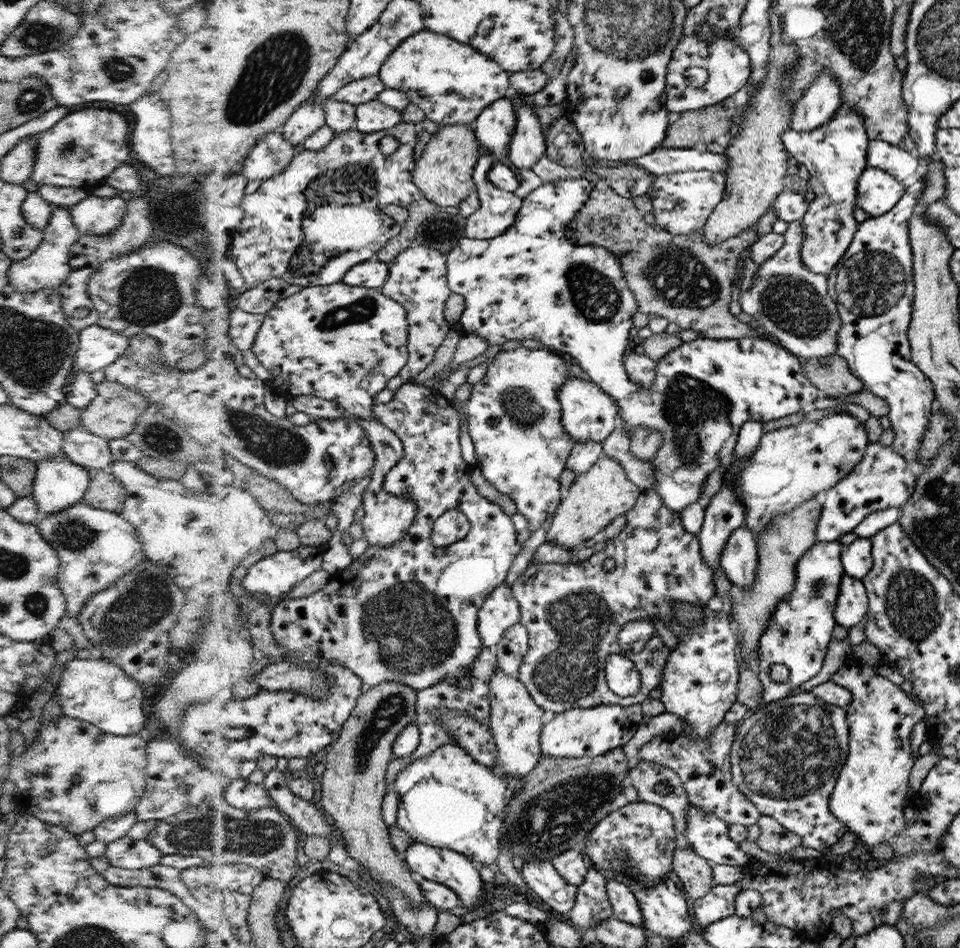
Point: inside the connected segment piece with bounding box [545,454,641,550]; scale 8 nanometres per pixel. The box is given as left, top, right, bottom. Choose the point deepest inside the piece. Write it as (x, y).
(596, 497)

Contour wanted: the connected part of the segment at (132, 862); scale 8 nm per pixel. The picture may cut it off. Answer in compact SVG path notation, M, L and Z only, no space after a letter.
M128 835L106 845L106 858L114 867L140 870L160 864L163 854L146 839L134 840Z

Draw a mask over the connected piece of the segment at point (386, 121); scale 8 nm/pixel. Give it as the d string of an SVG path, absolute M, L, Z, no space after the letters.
M379 98L357 106L357 129L364 133L378 133L396 128L404 121L403 111L388 106Z

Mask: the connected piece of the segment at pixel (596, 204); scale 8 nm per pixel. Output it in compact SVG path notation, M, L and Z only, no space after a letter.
M567 116L558 118L545 133L546 155L577 173L577 176L595 183L586 204L567 226L567 235L578 244L604 246L617 255L626 283L637 297L640 312L666 318L682 330L695 330L704 338L768 337L760 329L755 331L748 323L730 314L728 308L732 286L736 286L736 262L744 248L748 248L752 240L758 240L756 225L718 244L709 244L704 230L692 234L670 234L657 223L644 221L643 213L634 207L633 199L619 195L608 185L608 181L584 165L584 143L578 129Z

